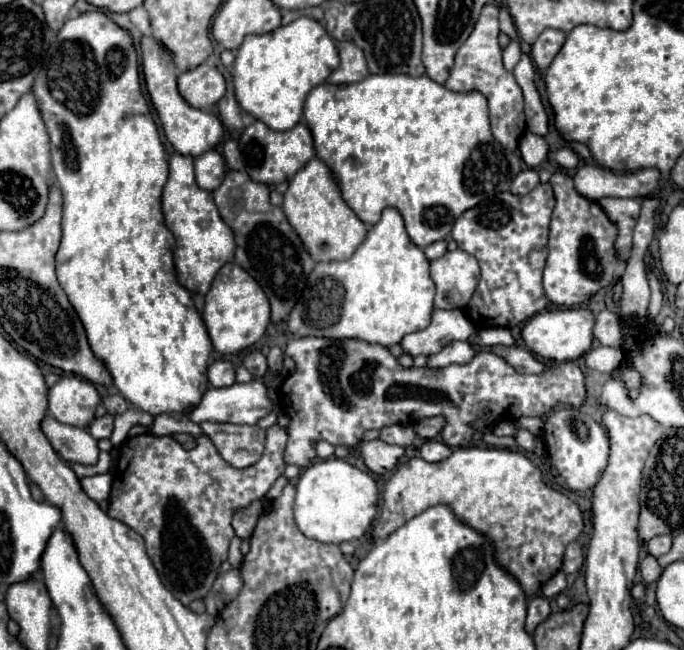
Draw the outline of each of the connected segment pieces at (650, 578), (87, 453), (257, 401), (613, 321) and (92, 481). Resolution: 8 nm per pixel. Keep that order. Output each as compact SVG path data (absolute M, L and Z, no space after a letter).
M648 555L642 561L642 579L644 579L644 583L654 583L660 577L660 573L662 573L662 567L658 565L658 561L652 555Z
M46 415L40 427L50 445L54 447L54 451L64 461L82 463L82 465L94 465L98 461L96 439L86 429L58 423L52 415Z
M252 379L250 383L234 383L230 387L210 387L200 405L196 409L192 409L188 413L188 417L194 423L202 423L202 421L228 421L228 423L248 423L248 425L256 425L262 417L266 417L268 413L272 413L274 409L274 401L268 397L266 393L266 385L258 379Z
M600 311L594 321L594 337L608 347L622 347L622 331L620 331L620 319L614 311Z
M102 473L102 475L94 475L94 477L84 477L80 481L82 491L96 503L106 501L110 495L110 487L112 487L112 475L110 473Z

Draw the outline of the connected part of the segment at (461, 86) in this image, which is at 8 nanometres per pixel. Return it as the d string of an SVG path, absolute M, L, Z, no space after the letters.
M488 3L482 13L480 19L472 31L472 35L466 39L466 43L458 49L456 53L456 63L450 71L448 81L444 83L450 91L480 91L482 95L486 95L488 105L490 105L490 125L492 125L492 133L496 137L498 143L502 143L506 149L514 151L518 147L518 141L526 129L524 123L524 97L522 97L522 89L518 87L514 73L506 71L502 65L502 49L498 43L498 35L500 35L500 23L498 23L498 13L500 7L494 3Z

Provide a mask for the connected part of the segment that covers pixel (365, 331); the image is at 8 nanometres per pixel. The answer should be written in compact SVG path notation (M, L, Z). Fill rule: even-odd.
M388 207L350 259L318 263L314 267L302 299L288 317L288 329L294 337L354 337L386 347L396 345L404 335L430 325L434 283L428 265L424 251L410 241L402 215Z

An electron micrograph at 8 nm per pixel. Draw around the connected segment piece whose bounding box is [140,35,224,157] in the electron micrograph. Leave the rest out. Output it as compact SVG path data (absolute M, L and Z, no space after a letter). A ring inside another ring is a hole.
M142 37L140 39L140 49L142 49L142 71L144 71L144 81L146 81L146 89L150 93L152 105L158 113L158 119L164 127L164 135L166 139L172 143L172 147L182 153L182 155L192 155L198 157L208 149L214 149L224 135L222 123L218 121L216 115L202 111L202 109L194 109L190 107L178 93L176 87L176 65L172 61L170 51L166 51L166 47L162 47L162 43L158 43L152 37Z

